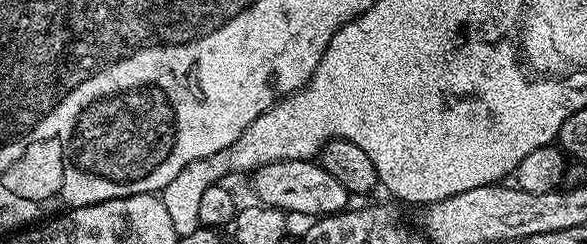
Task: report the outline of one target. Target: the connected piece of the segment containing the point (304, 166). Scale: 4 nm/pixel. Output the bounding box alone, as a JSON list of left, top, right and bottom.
[250,159,349,216]

